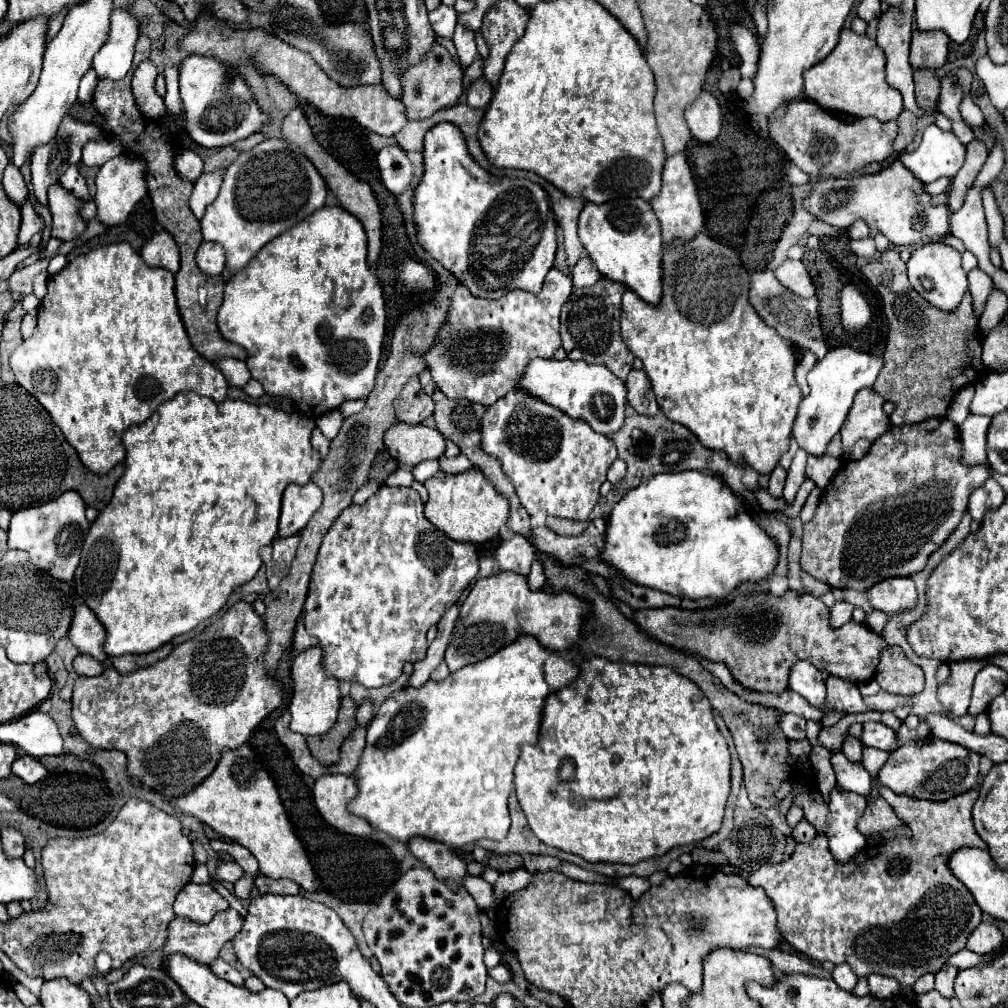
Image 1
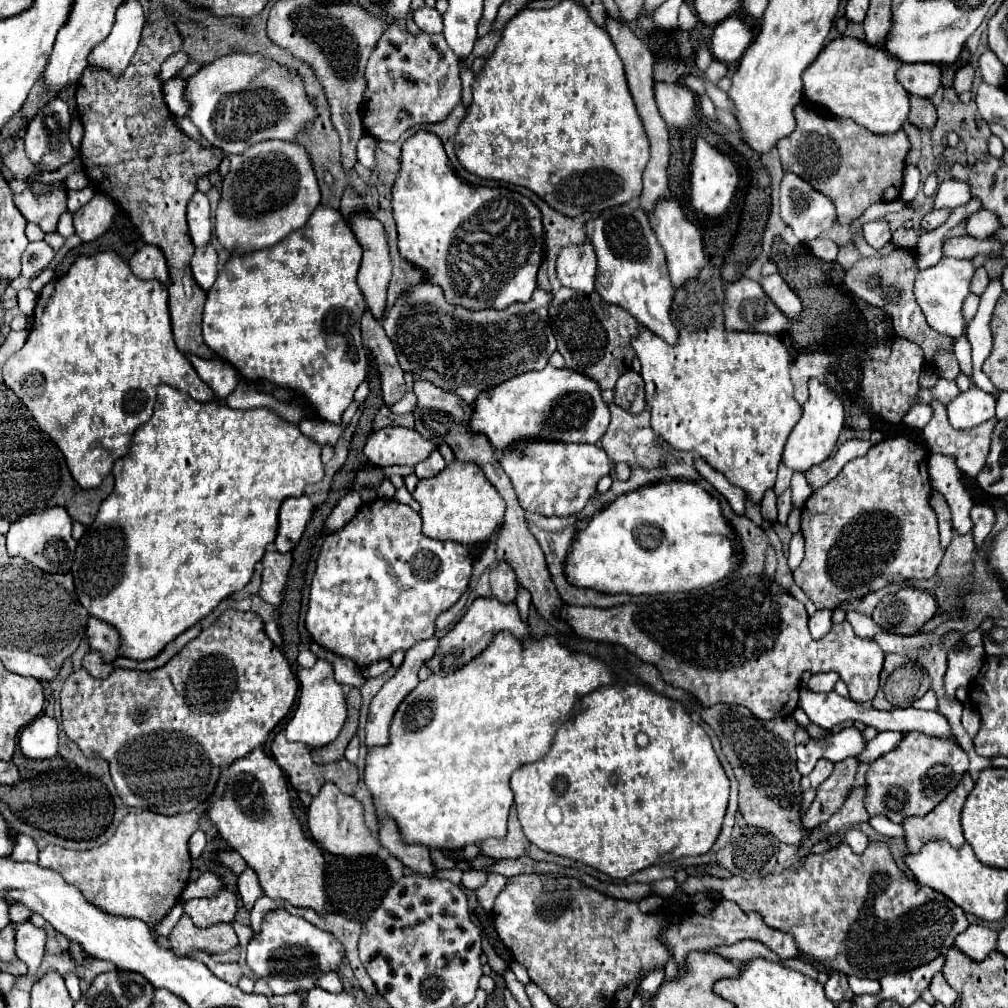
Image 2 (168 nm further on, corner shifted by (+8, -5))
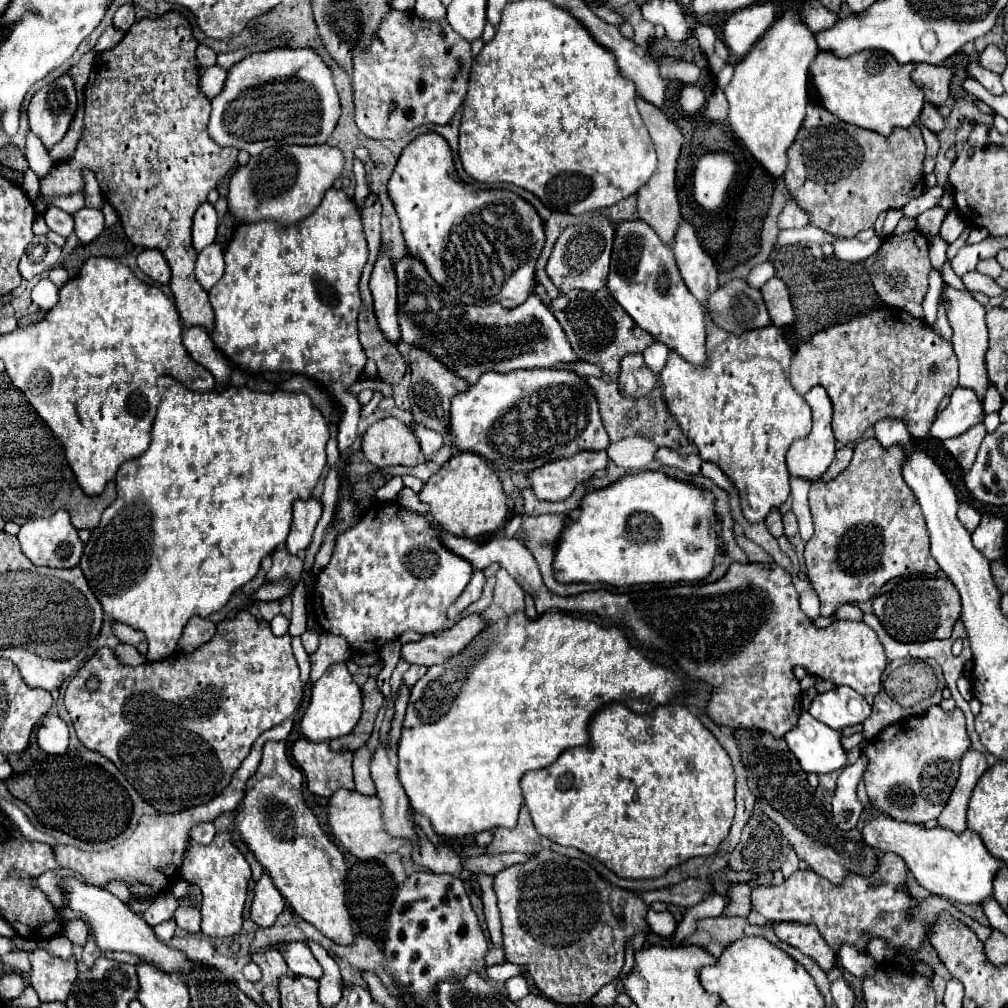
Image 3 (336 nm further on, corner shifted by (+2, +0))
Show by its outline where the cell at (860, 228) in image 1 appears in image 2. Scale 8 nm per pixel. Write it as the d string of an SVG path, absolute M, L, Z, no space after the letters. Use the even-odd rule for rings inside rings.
M796 106L796 130L778 142L778 154L782 160L782 168L786 172L798 174L802 180L806 180L814 190L828 196L836 206L836 222L840 226L848 226L850 222L858 219L858 216L876 202L892 202L900 198L900 186L902 186L902 170L906 166L906 154L910 150L908 136L898 130L894 134L874 134L866 128L858 126L852 120L842 118L822 118L804 106Z

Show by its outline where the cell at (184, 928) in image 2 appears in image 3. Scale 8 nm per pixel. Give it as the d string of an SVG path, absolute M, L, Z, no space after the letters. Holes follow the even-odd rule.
M180 905L174 913L176 925L188 933L200 933L200 919L198 919L198 909L190 905Z

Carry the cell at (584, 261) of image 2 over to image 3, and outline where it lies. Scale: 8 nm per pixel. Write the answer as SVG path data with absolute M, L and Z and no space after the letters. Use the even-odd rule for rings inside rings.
M604 215L592 217L592 219L584 221L582 225L568 227L554 245L554 251L546 265L546 273L550 275L550 279L562 293L566 293L570 289L598 291L606 285L612 241L614 241L614 225Z

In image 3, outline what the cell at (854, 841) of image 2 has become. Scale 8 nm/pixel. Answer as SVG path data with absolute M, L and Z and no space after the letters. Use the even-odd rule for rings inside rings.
M876 815L864 823L862 833L866 845L882 853L892 851L900 855L906 861L906 867L916 877L916 881L934 895L942 895L950 901L966 905L978 905L986 901L986 897L994 895L992 881L1004 863L994 859L984 847L982 839L972 831L956 835L950 829L924 829L922 825L896 821L888 815Z

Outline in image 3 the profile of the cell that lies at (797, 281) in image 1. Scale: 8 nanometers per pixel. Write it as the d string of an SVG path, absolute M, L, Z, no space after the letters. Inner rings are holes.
M772 277L762 289L772 325L776 327L786 327L794 323L794 309L792 309L792 301L790 301L790 293L788 287L784 285L782 279Z

